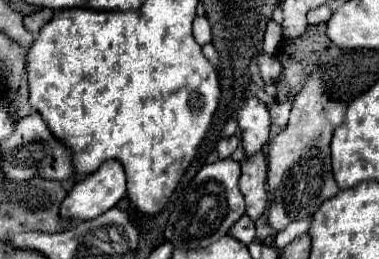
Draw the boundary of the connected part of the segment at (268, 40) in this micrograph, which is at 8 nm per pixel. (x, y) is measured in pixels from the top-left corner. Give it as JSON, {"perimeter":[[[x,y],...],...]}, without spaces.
{"perimeter":[[[268,19],[268,23],[266,23],[266,33],[264,33],[264,47],[262,47],[262,53],[274,55],[276,49],[278,49],[280,39],[282,39],[282,27],[280,27],[274,19]]]}

